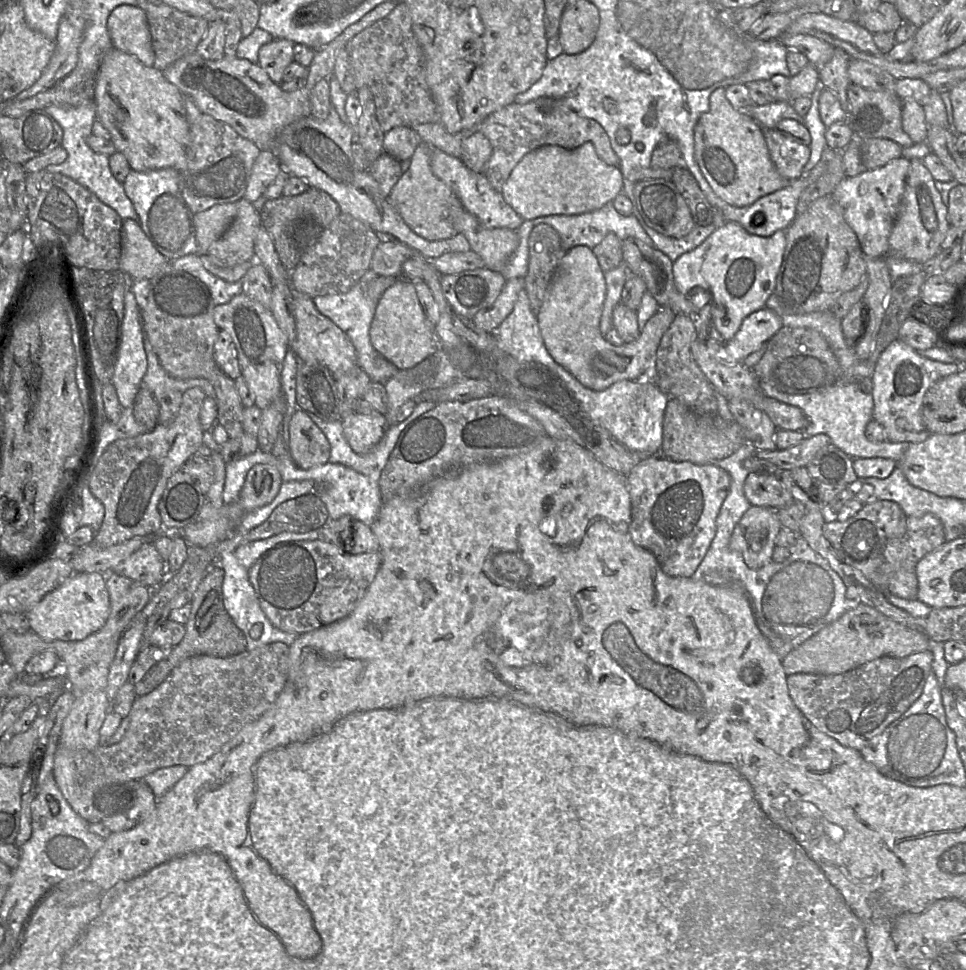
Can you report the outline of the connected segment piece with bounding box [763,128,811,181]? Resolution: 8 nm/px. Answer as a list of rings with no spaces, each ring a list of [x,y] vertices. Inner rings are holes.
[[[763,128],[763,133],[778,173],[788,181],[800,178],[810,159],[810,146],[790,140],[776,128]]]

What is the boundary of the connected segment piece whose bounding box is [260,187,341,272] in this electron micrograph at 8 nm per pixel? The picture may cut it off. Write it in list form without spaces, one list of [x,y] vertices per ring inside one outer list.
[[[309,187],[304,193],[294,196],[280,196],[276,199],[266,199],[260,211],[261,226],[270,234],[275,250],[282,265],[291,272],[298,264],[302,252],[295,244],[292,236],[292,226],[302,220],[311,220],[325,229],[340,214],[339,205],[326,192]]]

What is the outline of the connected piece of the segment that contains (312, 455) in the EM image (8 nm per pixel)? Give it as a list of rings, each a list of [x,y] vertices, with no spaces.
[[[297,409],[289,422],[289,454],[302,469],[324,465],[329,460],[330,444],[306,411]]]

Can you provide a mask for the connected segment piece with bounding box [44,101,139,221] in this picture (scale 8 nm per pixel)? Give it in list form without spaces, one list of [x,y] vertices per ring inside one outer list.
[[[95,101],[87,102],[77,107],[51,105],[44,110],[62,127],[63,139],[60,146],[68,153],[63,163],[49,165],[45,169],[51,173],[68,176],[83,185],[103,203],[113,208],[123,220],[133,219],[139,221],[139,216],[132,201],[125,193],[123,184],[113,176],[110,170],[110,156],[94,152],[87,144],[86,140],[92,134],[92,126],[97,119]]]

